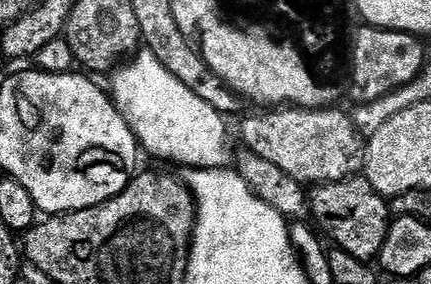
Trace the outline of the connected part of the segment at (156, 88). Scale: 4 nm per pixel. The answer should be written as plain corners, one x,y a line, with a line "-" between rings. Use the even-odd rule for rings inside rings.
148,49
138,50
132,58
122,62
112,75
113,103
144,150
146,147
157,159
166,159
169,163
182,163
182,168
185,169
225,169
230,166
229,135
225,132
226,116
211,109
207,101
195,97
195,93
191,93
191,89
187,89
183,81
171,77
171,73
167,73
167,69
159,65
155,53

